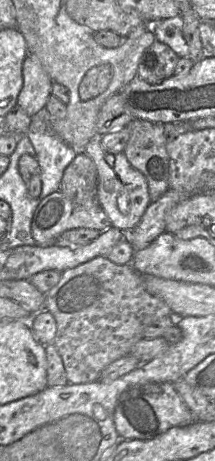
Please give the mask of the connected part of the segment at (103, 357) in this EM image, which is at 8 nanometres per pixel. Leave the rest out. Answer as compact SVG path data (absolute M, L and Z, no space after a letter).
M98 256L86 263L83 263L75 268L68 269L62 273L61 279L55 287L45 294L45 308L55 318L56 334L53 339L53 344L60 354L65 368L67 381L71 384L91 383L99 380L102 371L113 361L130 353L132 347L141 339L143 339L144 329L154 321L171 314L169 306L159 297L150 294L142 281L142 275L139 274L131 264L117 265L110 261L106 256Z

